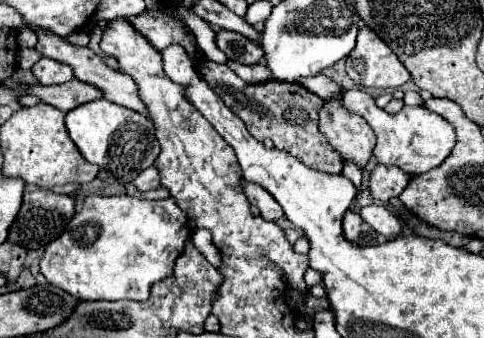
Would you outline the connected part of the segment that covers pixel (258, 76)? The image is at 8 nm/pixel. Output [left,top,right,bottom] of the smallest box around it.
[228,62,272,84]

